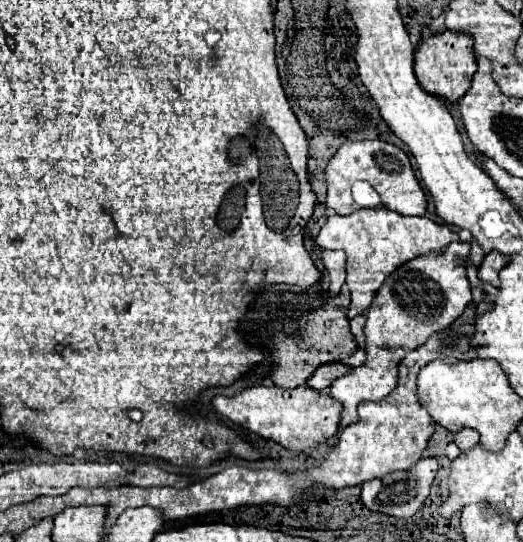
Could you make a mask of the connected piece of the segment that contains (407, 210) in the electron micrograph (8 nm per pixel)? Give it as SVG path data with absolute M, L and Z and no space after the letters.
M364 140L364 142L346 142L340 146L340 150L334 154L334 158L330 160L326 168L328 214L348 214L358 208L350 194L352 184L358 180L370 180L372 188L380 194L382 206L396 210L402 216L424 216L426 214L424 190L420 188L414 176L408 156L394 144L380 142L380 140Z

